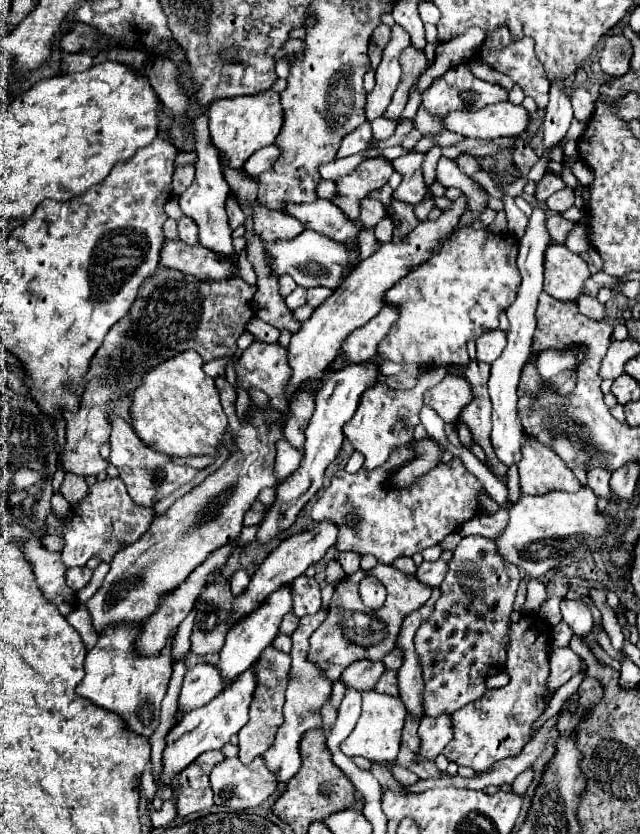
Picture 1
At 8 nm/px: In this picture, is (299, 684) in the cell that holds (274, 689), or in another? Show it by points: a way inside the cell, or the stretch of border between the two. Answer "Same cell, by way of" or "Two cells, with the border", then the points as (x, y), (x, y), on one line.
Two cells, with the border (262, 757), (273, 745), (277, 730), (284, 722), (283, 708), (286, 702), (286, 689), (291, 671), (291, 655), (289, 654)

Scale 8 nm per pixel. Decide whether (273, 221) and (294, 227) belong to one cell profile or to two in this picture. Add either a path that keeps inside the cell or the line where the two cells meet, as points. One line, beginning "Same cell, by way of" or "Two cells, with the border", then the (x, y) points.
Same cell, by way of (283, 223)

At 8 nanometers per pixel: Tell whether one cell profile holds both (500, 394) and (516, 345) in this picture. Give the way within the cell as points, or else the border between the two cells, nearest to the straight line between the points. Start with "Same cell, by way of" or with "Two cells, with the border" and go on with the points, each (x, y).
Same cell, by way of (506, 371)

